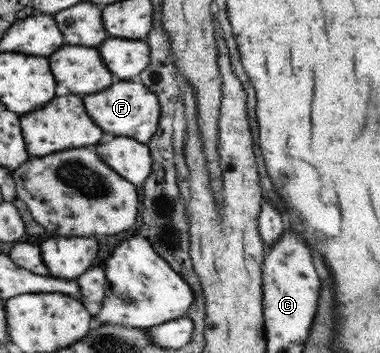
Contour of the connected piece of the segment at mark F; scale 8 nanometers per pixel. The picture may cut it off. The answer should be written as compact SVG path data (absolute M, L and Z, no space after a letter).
M138 79L116 82L112 84L112 88L86 96L84 100L88 100L88 112L92 112L92 120L96 120L96 124L100 124L100 128L104 128L106 134L132 136L134 140L142 141L143 144L158 136L156 132L158 132L158 116L160 116L159 100L155 92Z

